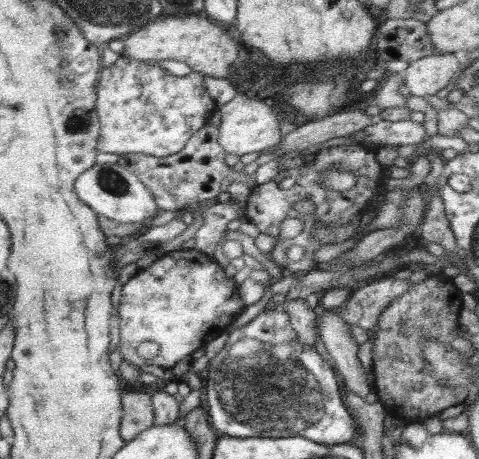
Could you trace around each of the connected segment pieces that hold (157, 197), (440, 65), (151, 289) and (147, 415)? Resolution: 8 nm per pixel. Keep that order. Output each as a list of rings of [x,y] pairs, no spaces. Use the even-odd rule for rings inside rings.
[[[209,123],[197,130],[185,143],[184,148],[176,154],[156,158],[150,154],[120,154],[117,163],[134,173],[142,184],[152,192],[158,210],[182,211],[186,207],[195,206],[197,202],[209,201],[219,196],[222,182],[244,182],[247,188],[257,185],[255,177],[232,170],[226,165],[226,151],[218,141],[219,125]]]
[[[436,53],[410,61],[404,71],[403,88],[409,89],[410,94],[421,97],[436,94],[459,72],[459,66],[453,53]]]
[[[181,249],[160,257],[152,266],[138,269],[134,277],[130,278],[122,287],[119,316],[120,316],[120,356],[134,366],[155,364],[177,370],[184,366],[192,353],[203,349],[208,342],[215,340],[226,332],[227,327],[246,308],[236,286],[225,276],[224,270],[214,260],[213,256],[196,251],[182,251]],[[144,340],[156,342],[160,346],[160,354],[154,360],[142,360],[136,353],[136,346]]]
[[[142,390],[122,392],[121,398],[124,414],[120,421],[119,434],[128,442],[142,430],[154,425],[153,406],[151,394]]]

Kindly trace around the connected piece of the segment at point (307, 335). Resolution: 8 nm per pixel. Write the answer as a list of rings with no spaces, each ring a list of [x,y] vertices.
[[[304,299],[285,300],[280,306],[289,316],[290,324],[300,344],[315,349],[316,345],[316,317],[318,310],[312,310]]]

